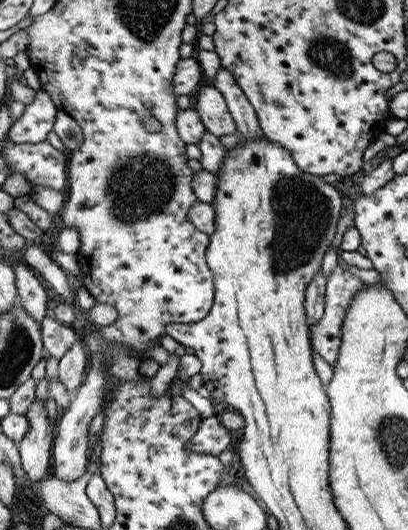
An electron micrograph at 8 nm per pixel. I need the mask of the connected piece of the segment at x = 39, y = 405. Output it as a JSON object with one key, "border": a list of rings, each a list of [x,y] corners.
{"border":[[[34,397],[24,415],[29,420],[27,433],[18,442],[19,465],[30,482],[50,477],[54,425],[47,421],[44,404]]]}

